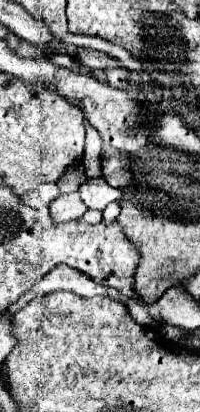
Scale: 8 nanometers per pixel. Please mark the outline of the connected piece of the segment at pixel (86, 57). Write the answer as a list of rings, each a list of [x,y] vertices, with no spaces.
[[[79,47],[77,59],[87,69],[93,69],[93,71],[105,71],[105,69],[113,69],[113,67],[123,67],[117,59],[113,59],[113,57],[105,55],[105,53],[99,53],[95,49],[83,49],[83,47]]]

